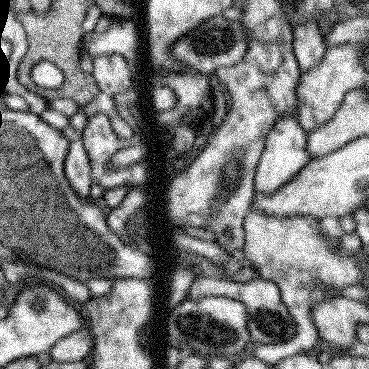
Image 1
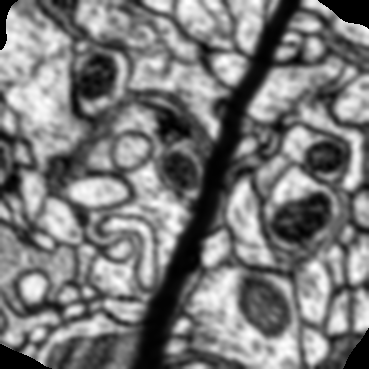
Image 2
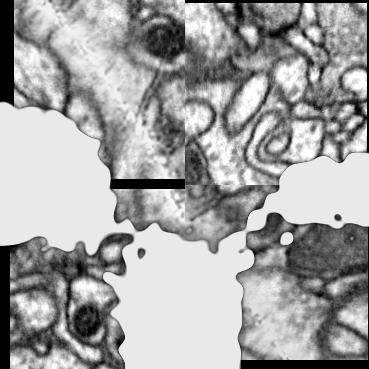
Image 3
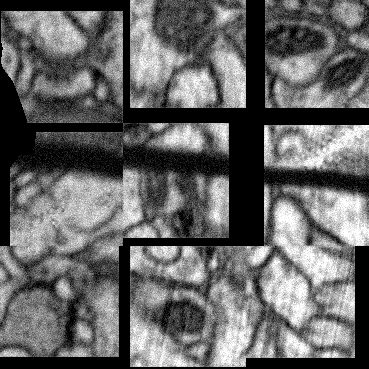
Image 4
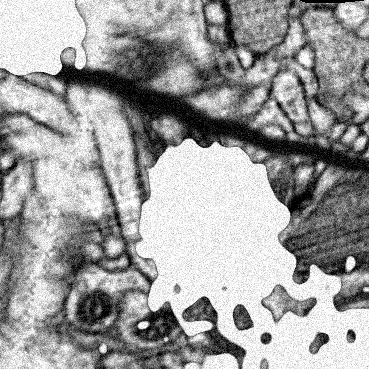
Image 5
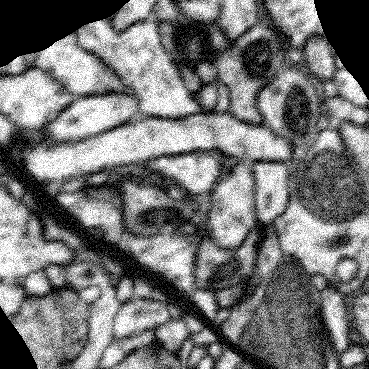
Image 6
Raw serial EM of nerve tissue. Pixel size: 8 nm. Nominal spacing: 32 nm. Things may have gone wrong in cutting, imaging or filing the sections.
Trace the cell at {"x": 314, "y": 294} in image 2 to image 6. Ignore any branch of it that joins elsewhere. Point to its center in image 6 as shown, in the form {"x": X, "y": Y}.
{"x": 364, "y": 149}

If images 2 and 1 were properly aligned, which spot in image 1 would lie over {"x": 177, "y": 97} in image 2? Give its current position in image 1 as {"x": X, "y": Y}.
{"x": 232, "y": 109}

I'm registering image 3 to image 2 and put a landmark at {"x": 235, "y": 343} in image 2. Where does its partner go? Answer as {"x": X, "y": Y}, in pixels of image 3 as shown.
{"x": 297, "y": 323}

